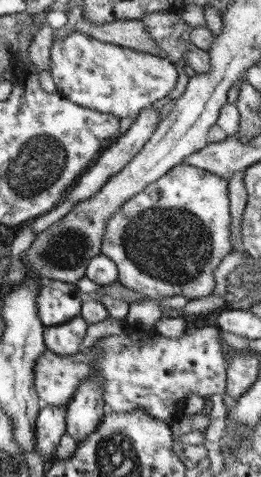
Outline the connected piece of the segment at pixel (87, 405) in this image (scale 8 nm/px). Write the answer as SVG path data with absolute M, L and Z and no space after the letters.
M88 376L75 387L70 403L65 407L65 433L74 441L84 441L88 433L96 431L96 425L104 417L103 387L96 376Z

